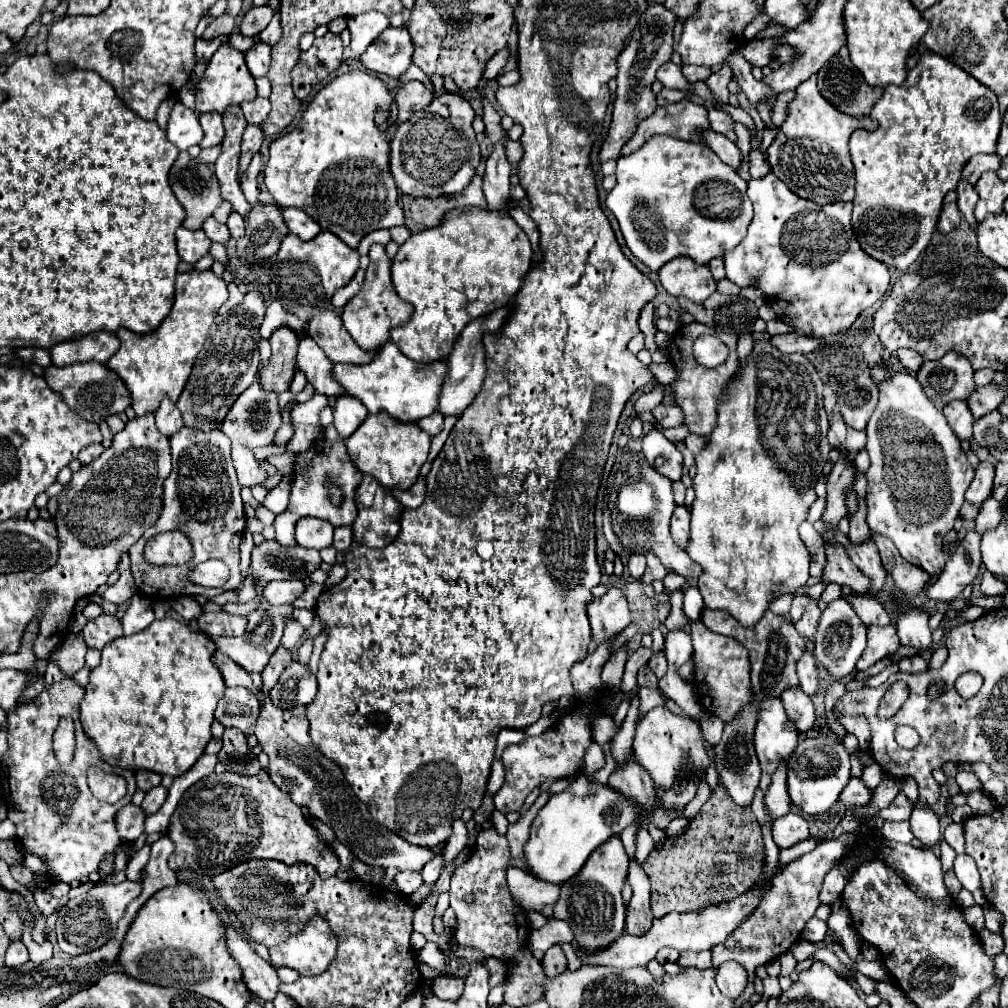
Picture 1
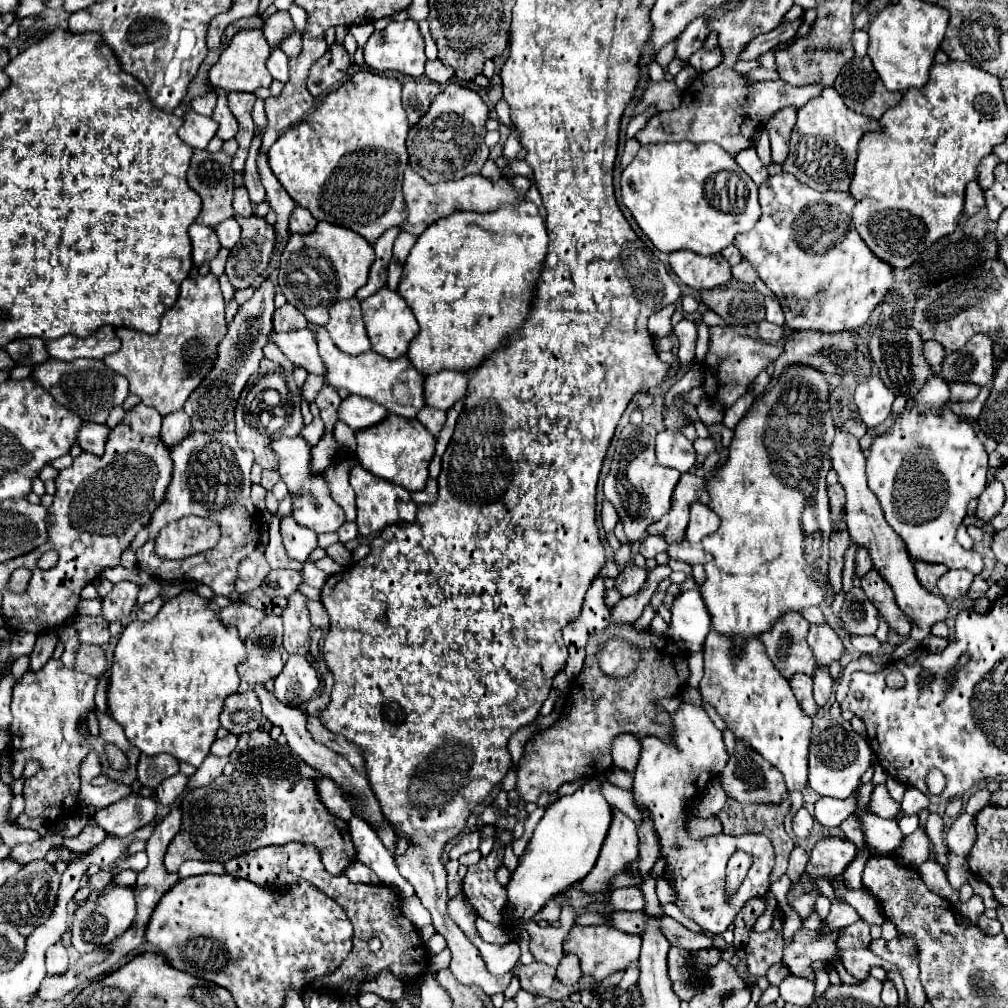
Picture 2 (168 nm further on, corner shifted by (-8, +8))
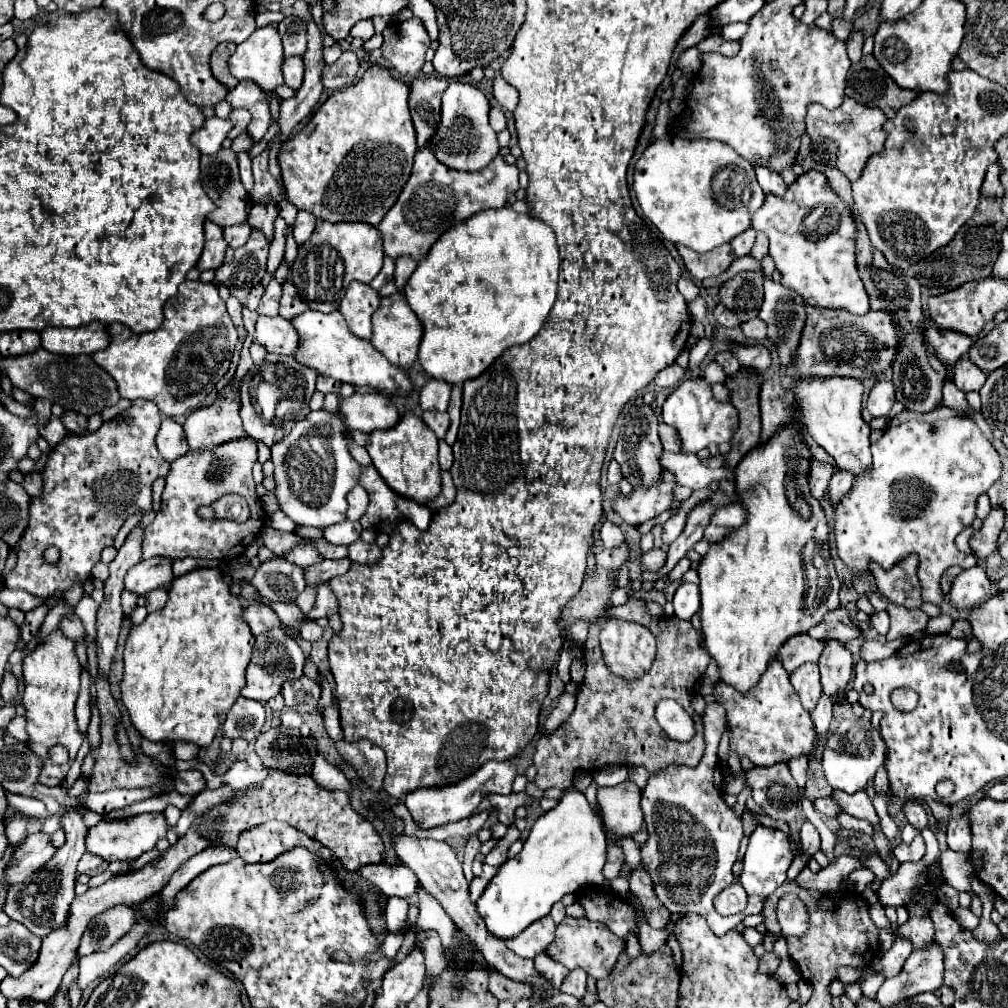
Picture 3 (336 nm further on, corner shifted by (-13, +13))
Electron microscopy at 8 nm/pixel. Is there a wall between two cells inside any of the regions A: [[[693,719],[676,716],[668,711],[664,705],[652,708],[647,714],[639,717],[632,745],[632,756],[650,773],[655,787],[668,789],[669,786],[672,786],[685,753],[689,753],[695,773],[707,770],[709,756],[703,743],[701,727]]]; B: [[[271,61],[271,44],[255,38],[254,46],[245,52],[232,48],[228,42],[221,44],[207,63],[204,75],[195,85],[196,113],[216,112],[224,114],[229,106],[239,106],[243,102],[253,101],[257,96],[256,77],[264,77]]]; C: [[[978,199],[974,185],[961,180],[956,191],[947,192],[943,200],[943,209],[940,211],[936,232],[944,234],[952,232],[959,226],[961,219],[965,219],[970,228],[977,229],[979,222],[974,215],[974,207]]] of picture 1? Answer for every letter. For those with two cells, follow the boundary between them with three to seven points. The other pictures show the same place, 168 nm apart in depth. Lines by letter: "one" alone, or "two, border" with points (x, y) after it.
A: one
B: two, border (243, 52), (245, 65), (255, 78)
C: two, border (956, 191), (956, 205), (963, 218)

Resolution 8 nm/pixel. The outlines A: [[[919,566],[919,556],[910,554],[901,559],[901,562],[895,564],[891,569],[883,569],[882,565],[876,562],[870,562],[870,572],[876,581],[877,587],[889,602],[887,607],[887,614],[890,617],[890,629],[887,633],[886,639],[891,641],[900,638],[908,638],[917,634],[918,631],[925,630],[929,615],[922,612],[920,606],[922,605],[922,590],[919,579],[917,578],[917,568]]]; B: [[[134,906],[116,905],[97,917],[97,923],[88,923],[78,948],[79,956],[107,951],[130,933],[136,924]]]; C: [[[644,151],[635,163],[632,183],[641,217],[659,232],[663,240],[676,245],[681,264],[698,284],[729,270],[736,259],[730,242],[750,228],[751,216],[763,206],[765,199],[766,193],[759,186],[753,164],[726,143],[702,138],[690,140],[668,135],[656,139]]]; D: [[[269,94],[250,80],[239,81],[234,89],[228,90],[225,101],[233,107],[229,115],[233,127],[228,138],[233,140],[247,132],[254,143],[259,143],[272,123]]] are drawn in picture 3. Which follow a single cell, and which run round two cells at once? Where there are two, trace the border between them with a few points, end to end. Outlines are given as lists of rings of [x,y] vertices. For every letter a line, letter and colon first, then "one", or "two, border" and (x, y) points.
A: two, border (890, 602), (903, 604), (908, 608), (919, 608)
B: one
C: two, border (729, 243), (724, 242), (701, 253), (682, 243), (675, 244)
D: two, border (234, 108), (244, 108), (250, 114), (251, 117), (245, 129), (246, 131)

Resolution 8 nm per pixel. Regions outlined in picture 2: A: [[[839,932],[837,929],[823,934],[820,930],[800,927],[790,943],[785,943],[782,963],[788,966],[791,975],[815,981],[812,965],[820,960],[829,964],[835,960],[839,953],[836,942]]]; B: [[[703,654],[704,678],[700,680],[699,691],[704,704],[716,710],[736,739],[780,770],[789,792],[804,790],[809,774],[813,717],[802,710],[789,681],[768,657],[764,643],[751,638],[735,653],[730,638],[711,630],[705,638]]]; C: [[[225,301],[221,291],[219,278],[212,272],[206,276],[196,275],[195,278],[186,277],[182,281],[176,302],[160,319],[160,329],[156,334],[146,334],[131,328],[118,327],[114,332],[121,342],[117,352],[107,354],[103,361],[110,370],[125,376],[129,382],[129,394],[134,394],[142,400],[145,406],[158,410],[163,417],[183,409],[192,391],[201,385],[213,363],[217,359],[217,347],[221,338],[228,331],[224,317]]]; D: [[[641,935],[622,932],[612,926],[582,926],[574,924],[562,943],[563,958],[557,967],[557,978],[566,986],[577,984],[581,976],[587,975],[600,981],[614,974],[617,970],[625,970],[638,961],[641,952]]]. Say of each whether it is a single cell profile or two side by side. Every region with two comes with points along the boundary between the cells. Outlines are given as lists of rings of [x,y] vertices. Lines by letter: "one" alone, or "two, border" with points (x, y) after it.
A: one
B: one
C: one
D: two, border (563, 955), (572, 953), (577, 958), (582, 975)

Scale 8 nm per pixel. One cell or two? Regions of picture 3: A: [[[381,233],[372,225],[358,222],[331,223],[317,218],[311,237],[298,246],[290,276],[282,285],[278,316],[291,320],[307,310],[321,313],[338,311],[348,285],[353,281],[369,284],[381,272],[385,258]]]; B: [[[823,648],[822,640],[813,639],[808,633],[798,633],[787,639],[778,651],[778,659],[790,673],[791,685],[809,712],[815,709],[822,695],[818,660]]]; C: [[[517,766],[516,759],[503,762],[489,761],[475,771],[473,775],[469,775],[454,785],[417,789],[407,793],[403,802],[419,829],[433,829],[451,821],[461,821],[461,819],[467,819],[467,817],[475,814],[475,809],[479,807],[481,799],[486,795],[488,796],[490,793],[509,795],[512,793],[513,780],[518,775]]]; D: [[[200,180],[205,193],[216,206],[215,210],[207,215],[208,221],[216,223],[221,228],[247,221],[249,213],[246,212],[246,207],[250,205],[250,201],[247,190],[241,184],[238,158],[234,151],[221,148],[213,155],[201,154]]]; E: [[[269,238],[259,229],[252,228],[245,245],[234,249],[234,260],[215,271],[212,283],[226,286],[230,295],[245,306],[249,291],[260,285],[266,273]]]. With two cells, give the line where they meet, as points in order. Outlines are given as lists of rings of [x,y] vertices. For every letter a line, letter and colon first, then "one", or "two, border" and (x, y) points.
A: two, border (289, 279), (296, 289), (297, 295), (309, 309)
B: two, border (817, 664), (815, 662), (804, 662), (790, 674)
C: one
D: one
E: one

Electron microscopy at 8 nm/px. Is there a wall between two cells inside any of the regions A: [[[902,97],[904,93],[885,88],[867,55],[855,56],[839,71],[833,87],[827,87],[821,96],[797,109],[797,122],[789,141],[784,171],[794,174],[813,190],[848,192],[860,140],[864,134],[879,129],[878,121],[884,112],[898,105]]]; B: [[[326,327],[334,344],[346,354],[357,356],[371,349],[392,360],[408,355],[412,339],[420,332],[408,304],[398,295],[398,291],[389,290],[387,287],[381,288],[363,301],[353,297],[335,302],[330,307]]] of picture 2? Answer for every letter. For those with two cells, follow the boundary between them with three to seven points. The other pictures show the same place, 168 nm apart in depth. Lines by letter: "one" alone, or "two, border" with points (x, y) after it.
A: two, border (833, 86), (833, 89), (849, 107), (856, 112), (868, 115), (877, 122)
B: two, border (361, 301), (359, 303), (359, 315), (364, 324), (371, 348)

